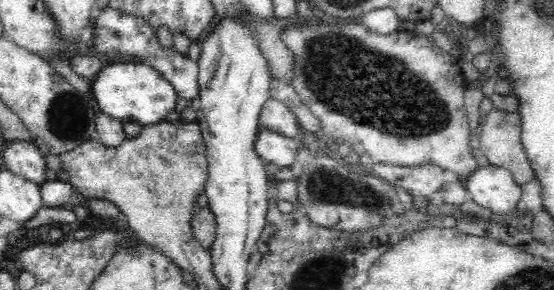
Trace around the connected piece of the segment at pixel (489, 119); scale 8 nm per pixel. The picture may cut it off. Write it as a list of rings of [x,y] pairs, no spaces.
[[[493,108],[483,116],[478,129],[480,149],[491,165],[511,171],[515,182],[524,185],[534,177],[520,141],[519,114]]]

